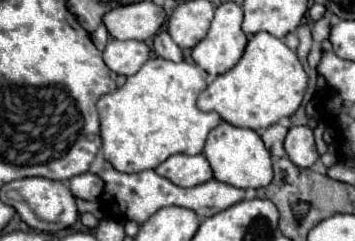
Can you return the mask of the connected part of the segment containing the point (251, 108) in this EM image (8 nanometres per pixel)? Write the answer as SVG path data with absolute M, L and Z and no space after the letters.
M262 31L250 37L242 59L226 73L218 75L200 95L198 109L214 111L234 127L266 129L282 117L290 117L302 103L308 85L308 75L296 57L278 37Z

